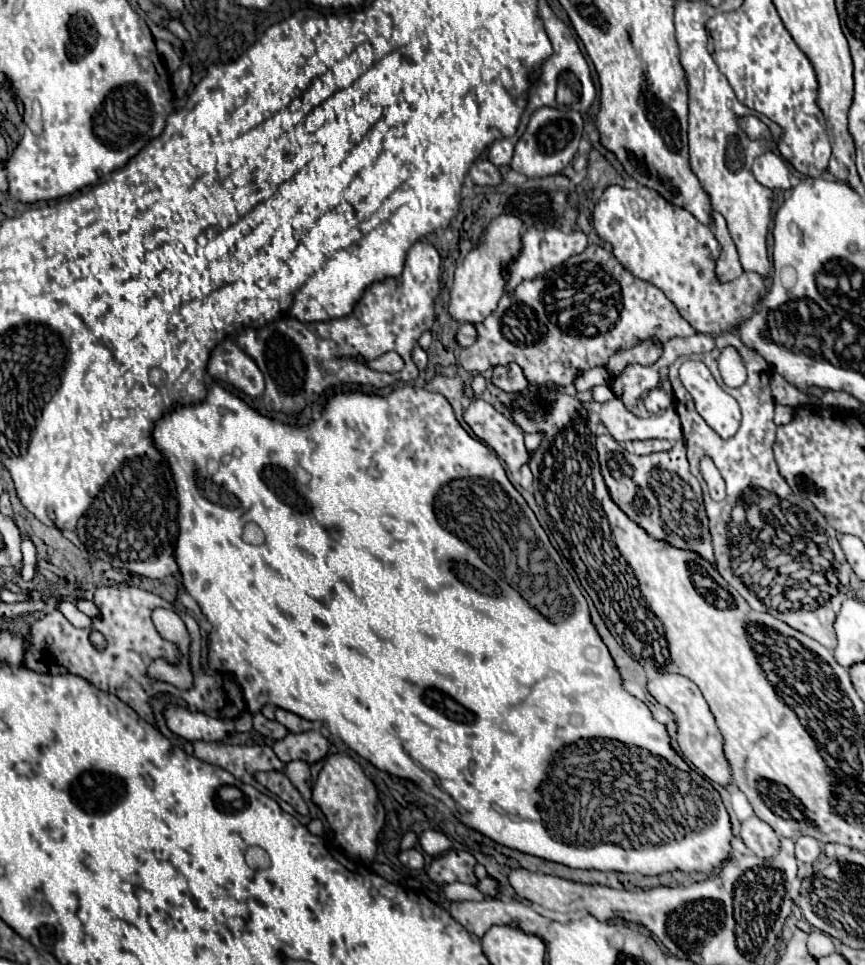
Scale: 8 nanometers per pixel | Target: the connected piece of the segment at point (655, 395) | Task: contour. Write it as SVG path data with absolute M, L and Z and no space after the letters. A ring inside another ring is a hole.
M657 387L657 389L653 389L653 391L647 393L645 407L647 407L649 413L655 413L655 415L663 413L667 407L671 407L671 395L665 393L661 387Z

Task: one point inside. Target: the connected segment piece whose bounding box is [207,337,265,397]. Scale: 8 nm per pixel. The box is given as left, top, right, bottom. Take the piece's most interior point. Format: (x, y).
(228, 362)

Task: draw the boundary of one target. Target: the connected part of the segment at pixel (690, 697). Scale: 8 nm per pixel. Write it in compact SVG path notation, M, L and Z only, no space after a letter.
M659 673L657 677L649 679L647 683L649 693L661 703L665 705L673 715L675 715L675 723L677 723L677 743L679 749L683 751L683 755L697 767L697 771L707 777L709 781L715 781L719 785L727 785L731 783L731 775L729 775L729 765L725 763L723 751L721 751L721 733L717 731L715 719L709 711L709 705L705 703L699 687L683 677L683 675L673 675L673 673Z

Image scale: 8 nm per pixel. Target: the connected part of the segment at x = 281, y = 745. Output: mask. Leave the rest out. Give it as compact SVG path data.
M311 729L301 735L289 733L285 739L277 741L273 749L279 759L303 759L309 765L315 765L327 757L329 741L317 729Z

